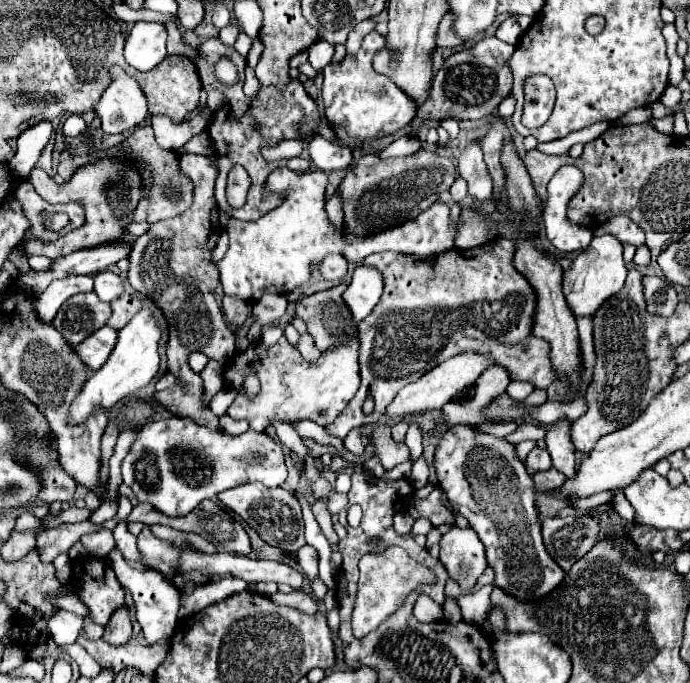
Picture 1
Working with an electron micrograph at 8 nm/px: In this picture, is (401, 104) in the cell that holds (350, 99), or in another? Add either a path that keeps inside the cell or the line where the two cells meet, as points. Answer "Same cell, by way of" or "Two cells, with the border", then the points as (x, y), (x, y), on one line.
Same cell, by way of (374, 105)

